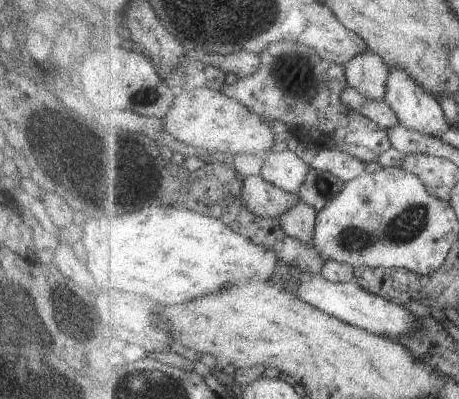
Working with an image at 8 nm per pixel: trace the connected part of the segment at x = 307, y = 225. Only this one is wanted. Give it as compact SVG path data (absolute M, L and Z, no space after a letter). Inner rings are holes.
M299 197L296 205L291 207L279 221L281 228L289 236L299 238L304 243L315 246L312 240L317 215L318 212L306 202L303 202Z

